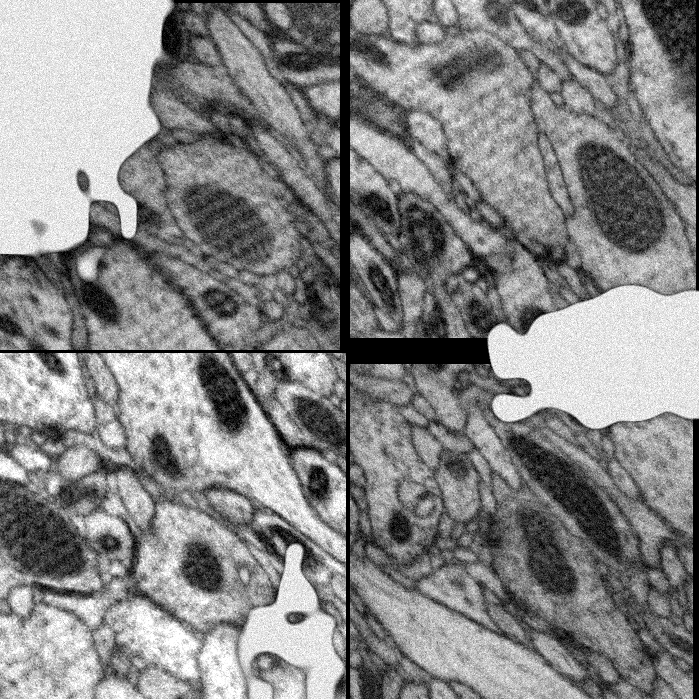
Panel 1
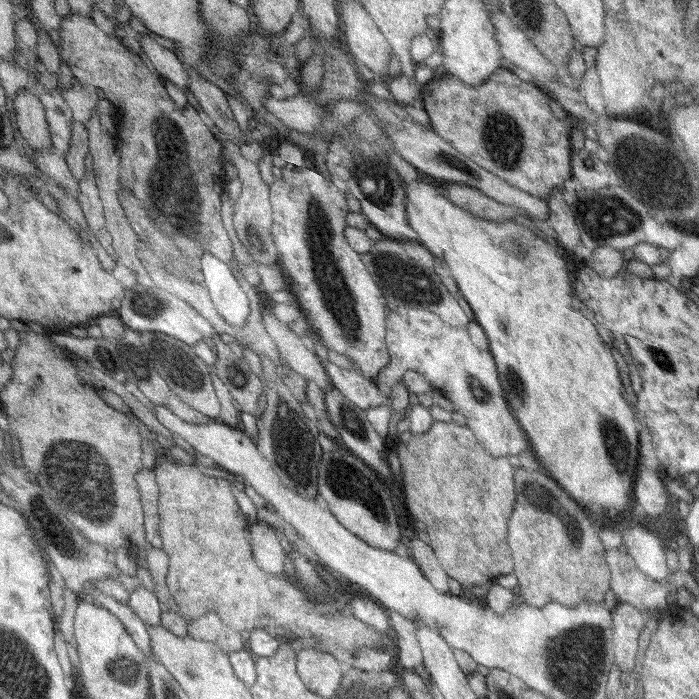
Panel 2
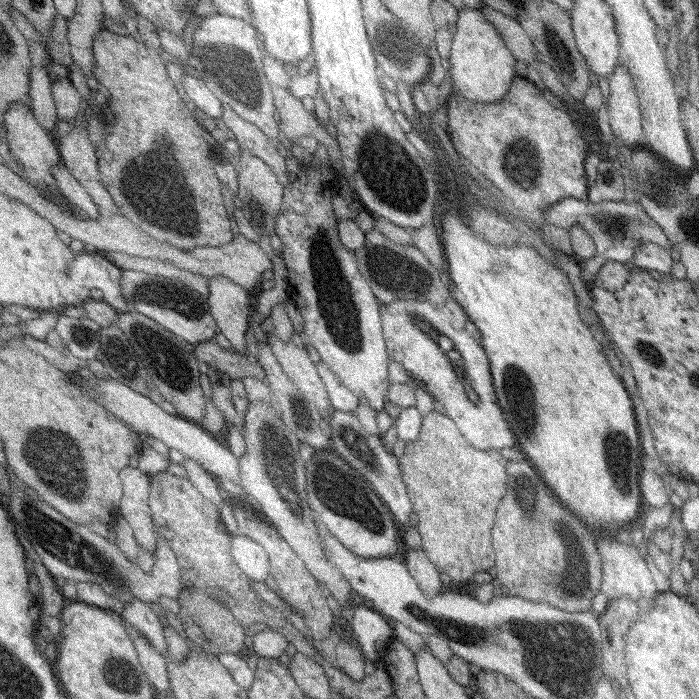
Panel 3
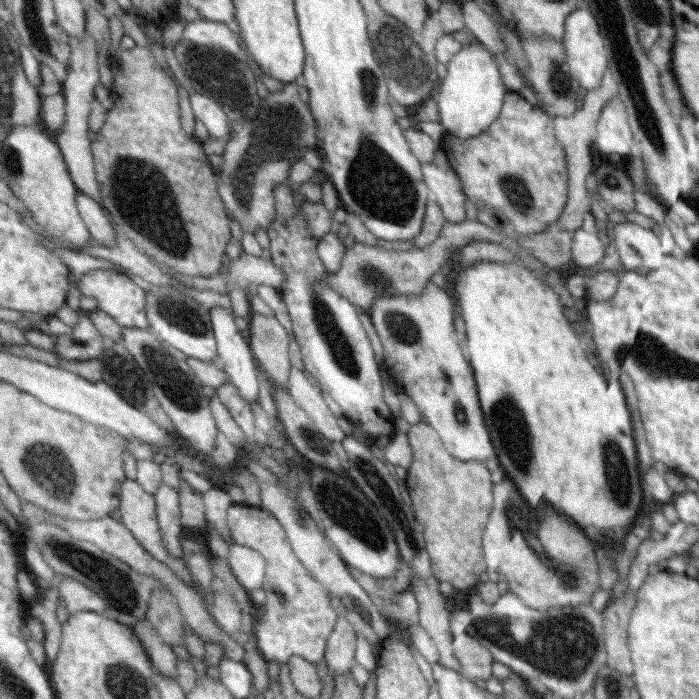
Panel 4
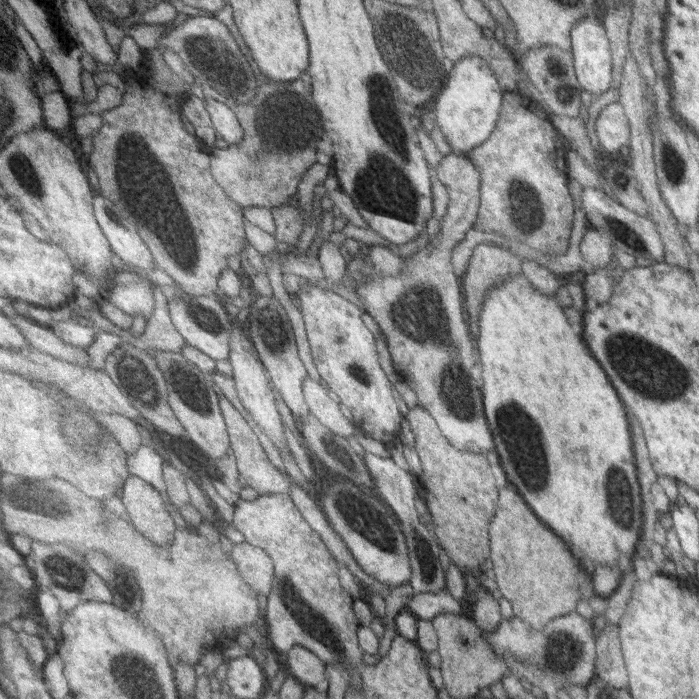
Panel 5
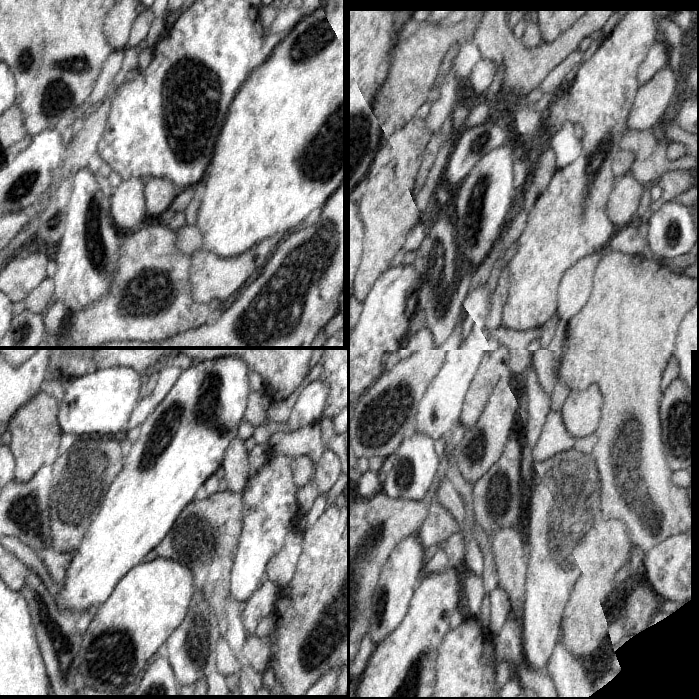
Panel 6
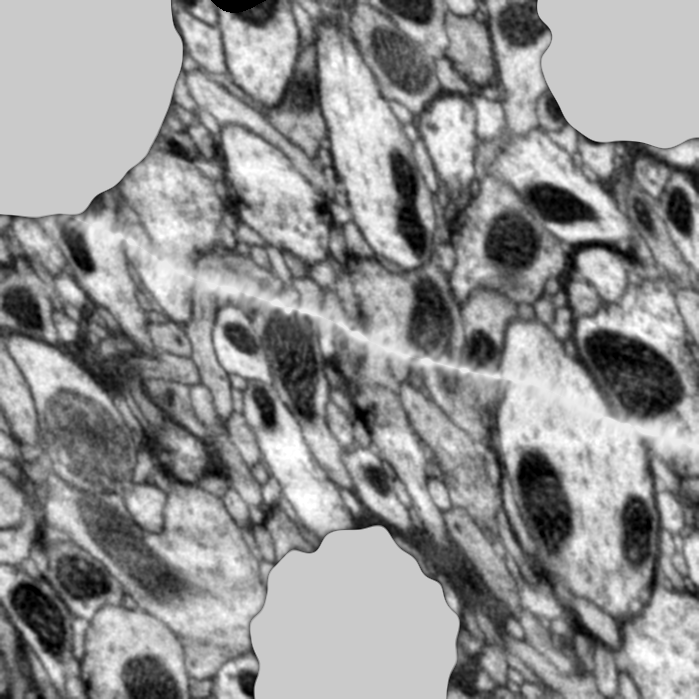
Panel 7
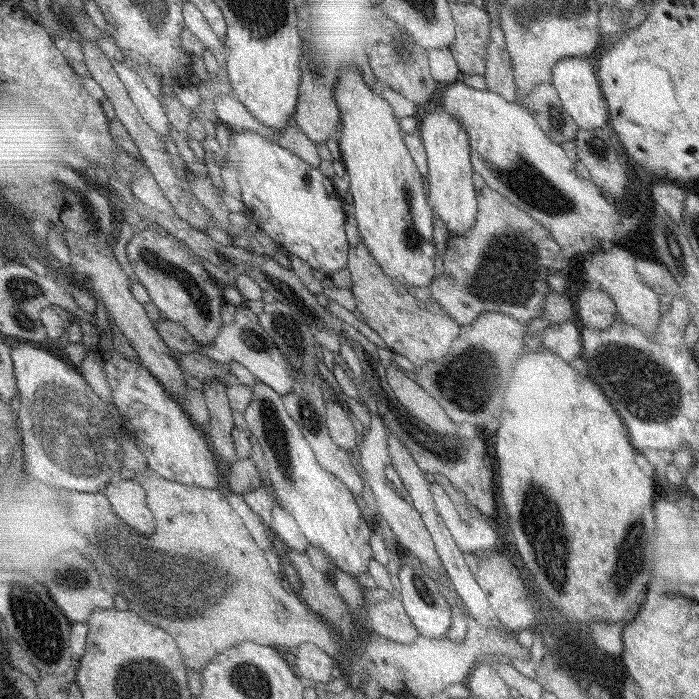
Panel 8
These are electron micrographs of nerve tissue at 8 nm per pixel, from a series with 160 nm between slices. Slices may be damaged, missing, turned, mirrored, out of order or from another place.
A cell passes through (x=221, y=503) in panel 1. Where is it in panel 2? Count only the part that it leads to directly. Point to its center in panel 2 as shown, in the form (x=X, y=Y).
(x=466, y=198)

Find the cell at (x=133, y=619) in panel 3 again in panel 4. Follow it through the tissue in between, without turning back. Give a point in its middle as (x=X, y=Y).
(x=164, y=660)

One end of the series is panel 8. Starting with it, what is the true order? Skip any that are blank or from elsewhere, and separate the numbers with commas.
8, 7, 6, 5, 4, 3, 2, 1

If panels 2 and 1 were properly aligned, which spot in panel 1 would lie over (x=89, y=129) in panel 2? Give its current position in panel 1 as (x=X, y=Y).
(x=639, y=584)

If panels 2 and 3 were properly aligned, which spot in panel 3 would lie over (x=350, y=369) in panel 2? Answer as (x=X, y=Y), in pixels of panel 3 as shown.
(x=340, y=366)

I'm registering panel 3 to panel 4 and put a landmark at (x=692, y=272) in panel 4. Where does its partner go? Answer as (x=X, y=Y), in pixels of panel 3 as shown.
(x=686, y=288)

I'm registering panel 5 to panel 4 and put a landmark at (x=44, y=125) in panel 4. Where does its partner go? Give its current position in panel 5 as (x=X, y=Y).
(x=48, y=117)

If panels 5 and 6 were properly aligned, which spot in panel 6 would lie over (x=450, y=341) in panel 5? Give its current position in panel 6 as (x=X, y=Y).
(x=281, y=281)

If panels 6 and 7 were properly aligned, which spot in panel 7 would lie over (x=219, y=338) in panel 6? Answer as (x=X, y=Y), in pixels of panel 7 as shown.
(x=435, y=255)

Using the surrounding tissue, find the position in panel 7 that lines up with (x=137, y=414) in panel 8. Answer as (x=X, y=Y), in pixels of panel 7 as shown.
(x=148, y=424)

